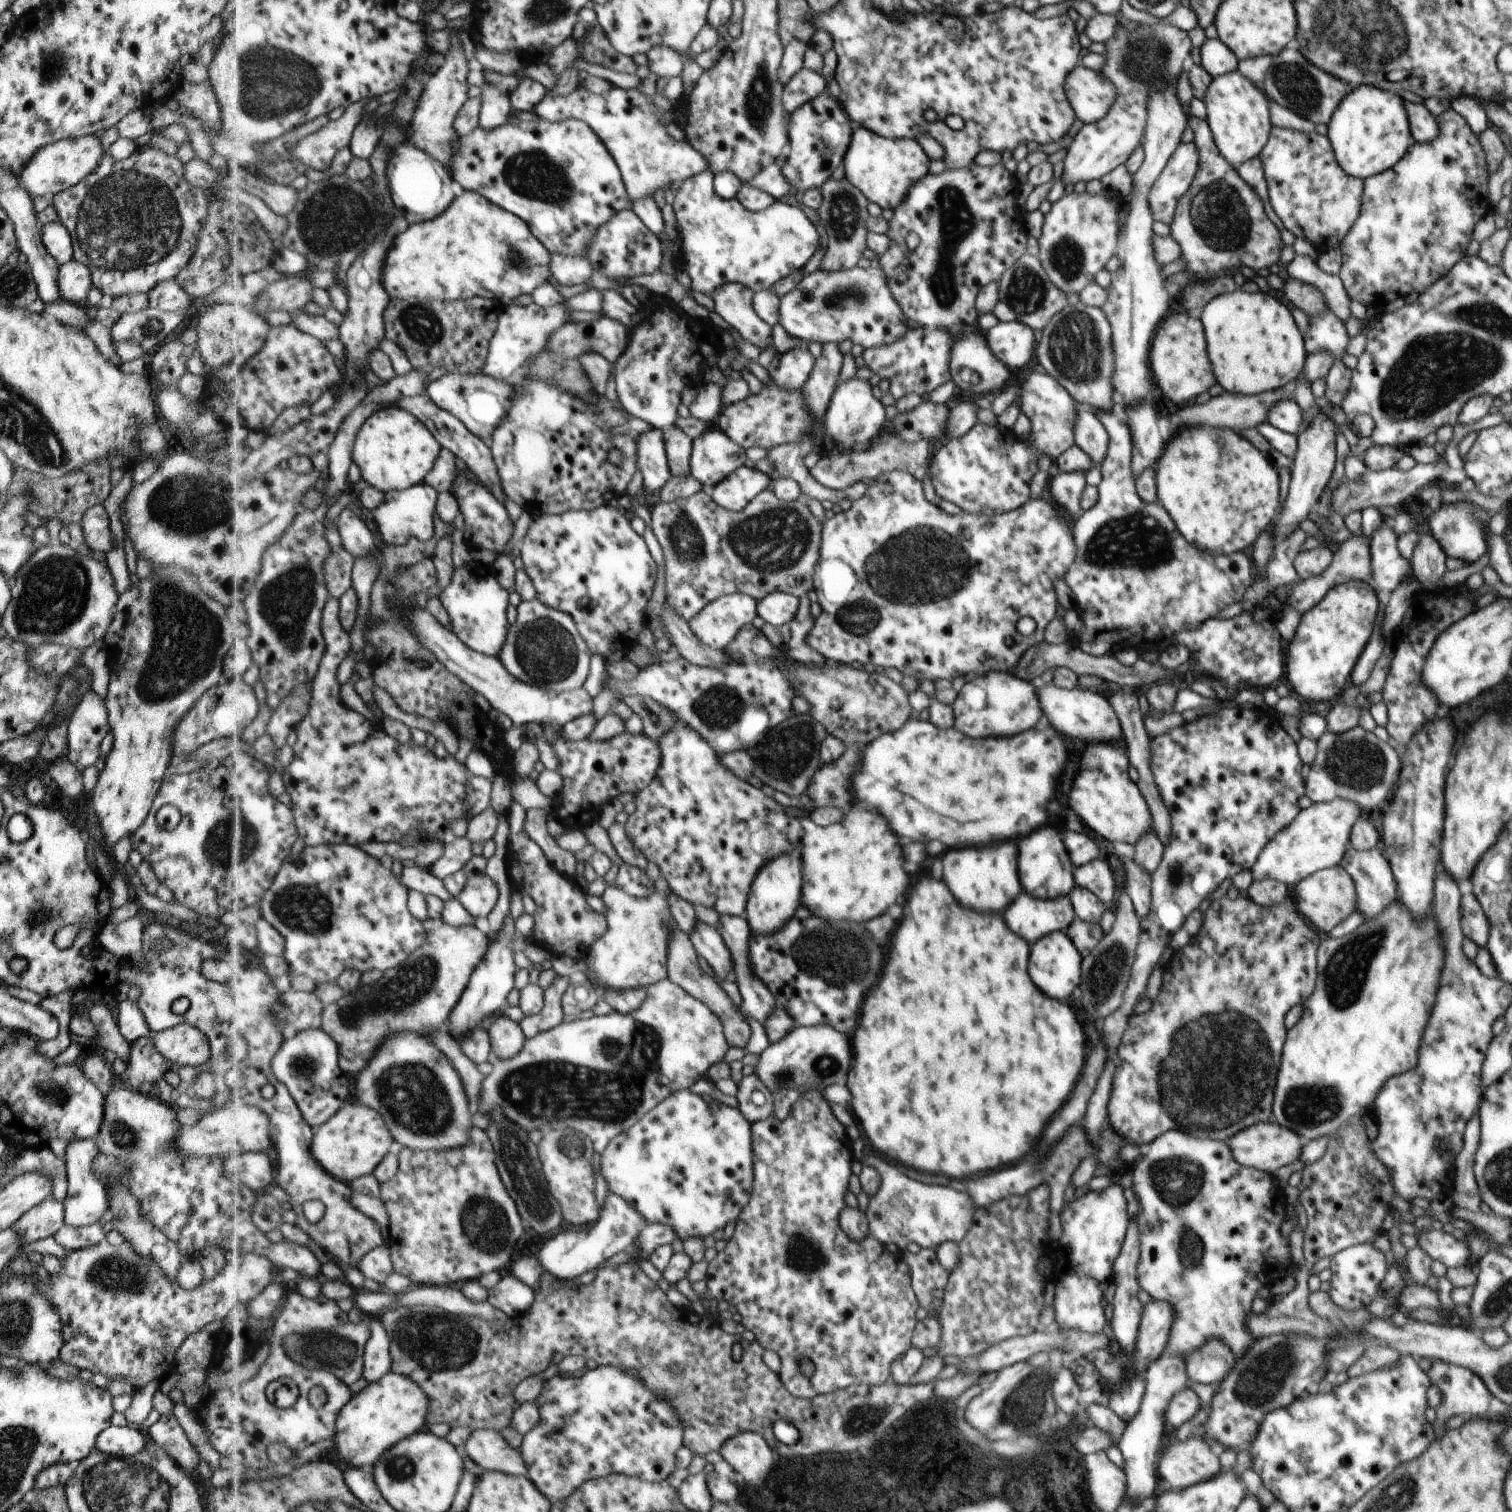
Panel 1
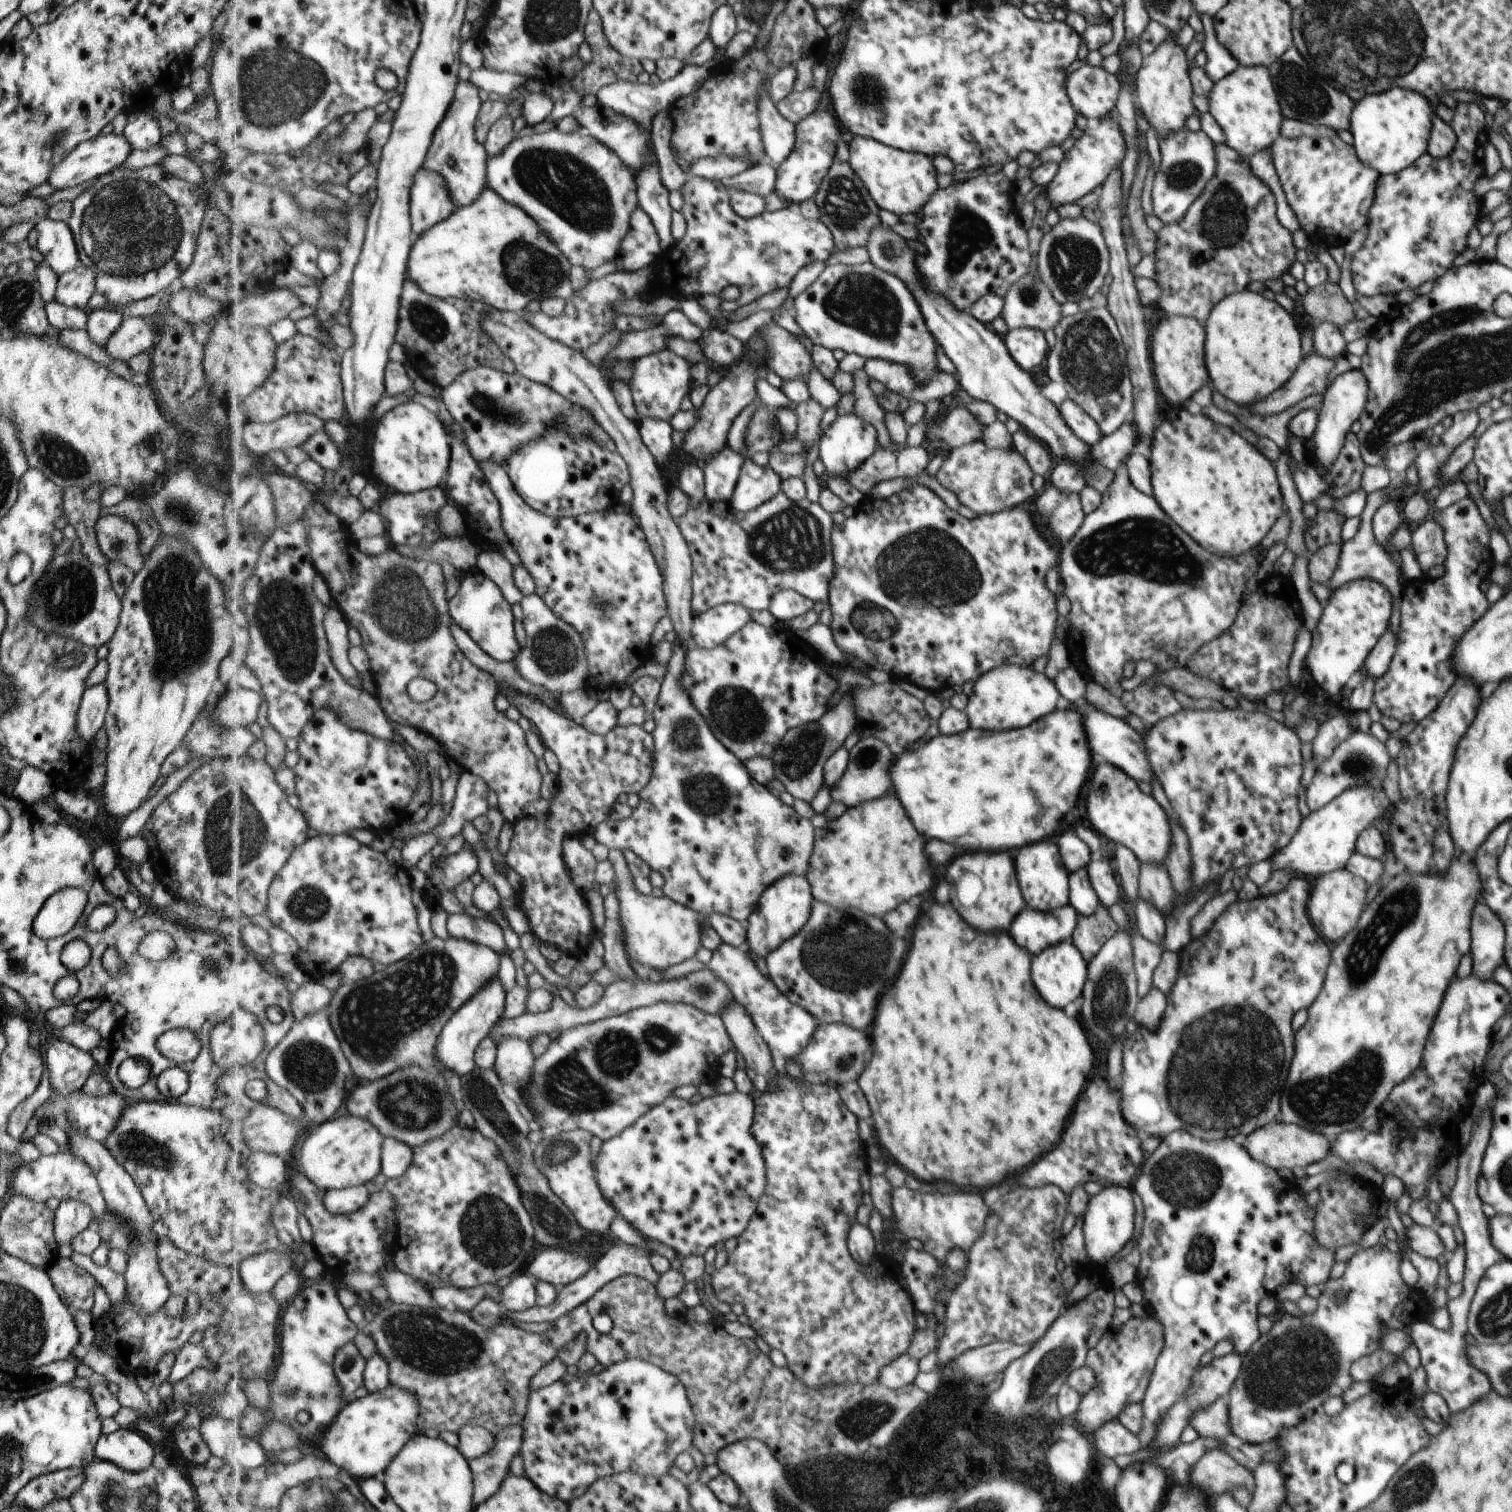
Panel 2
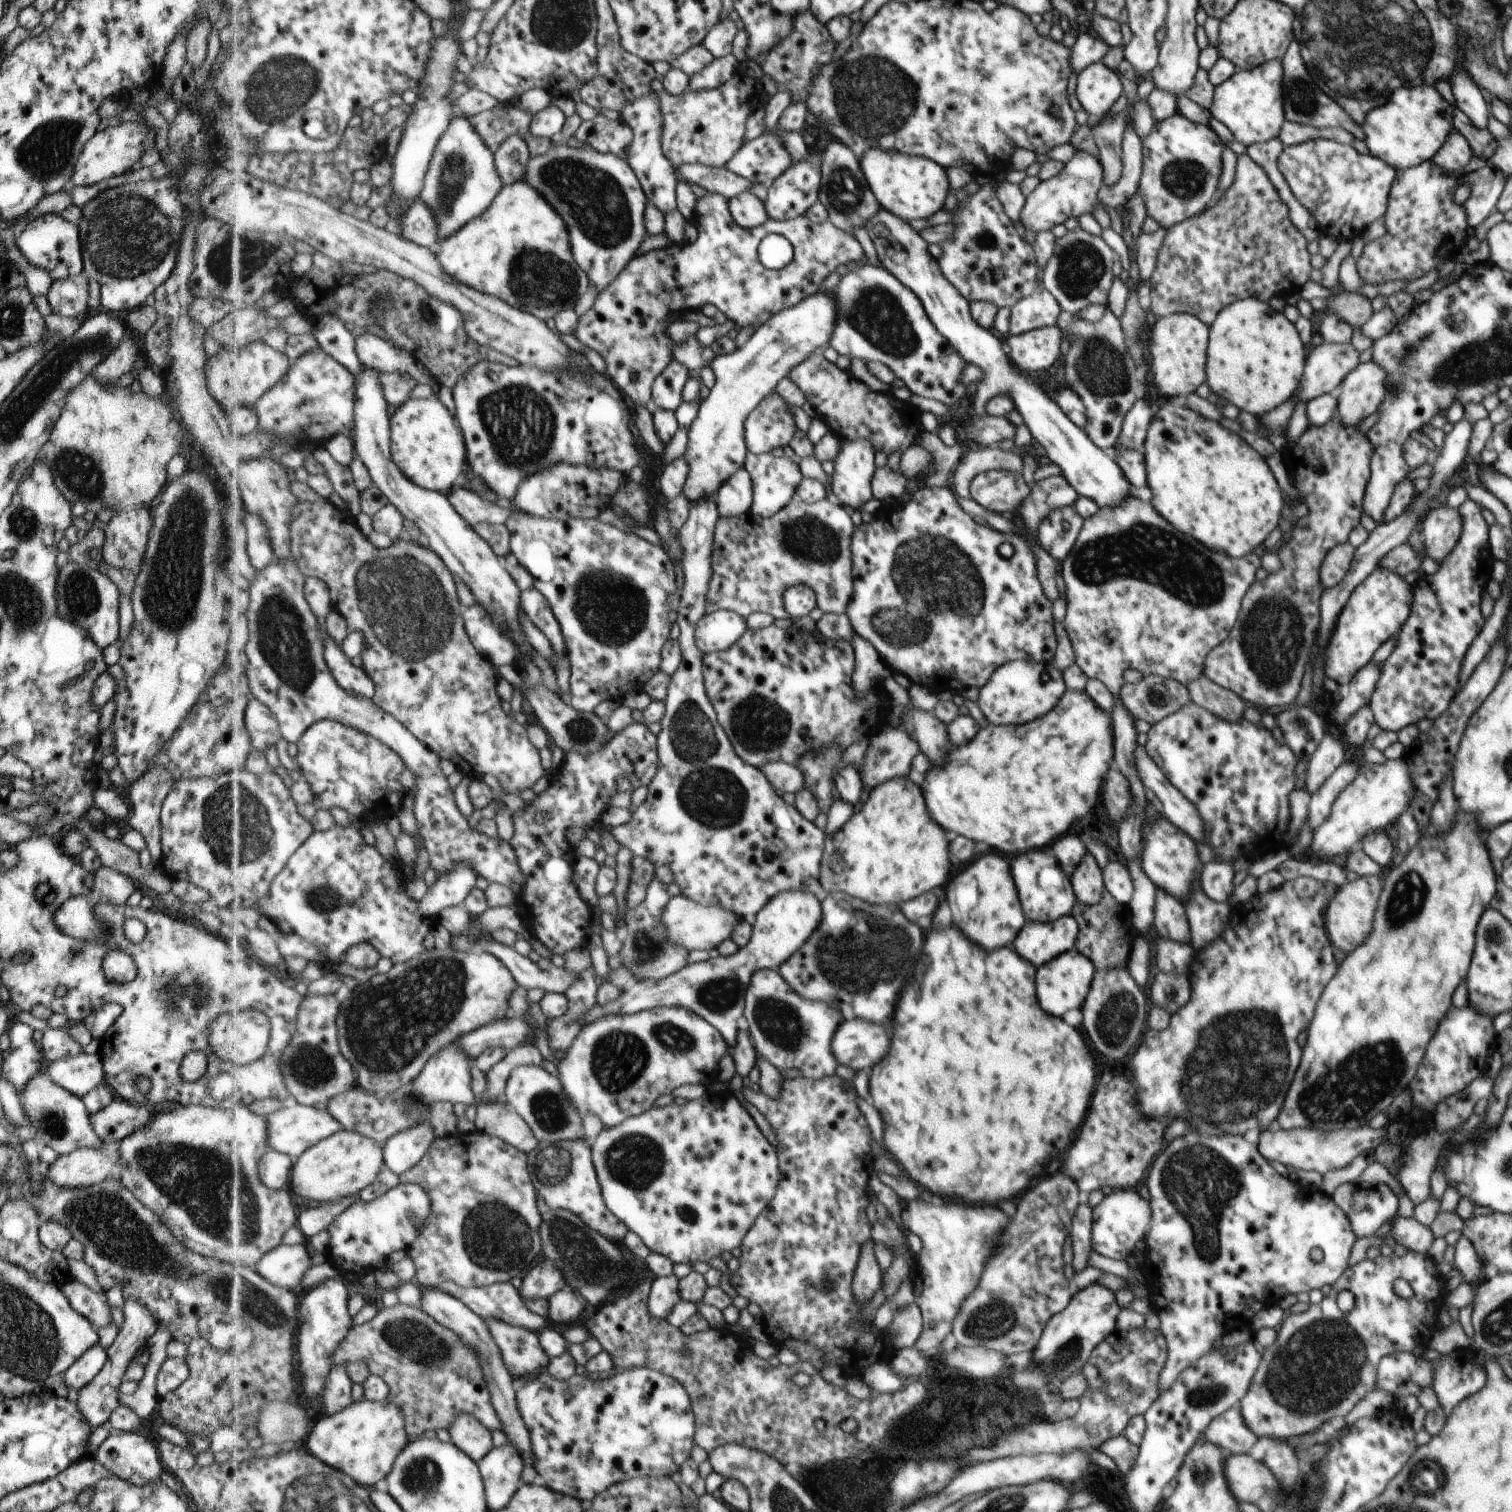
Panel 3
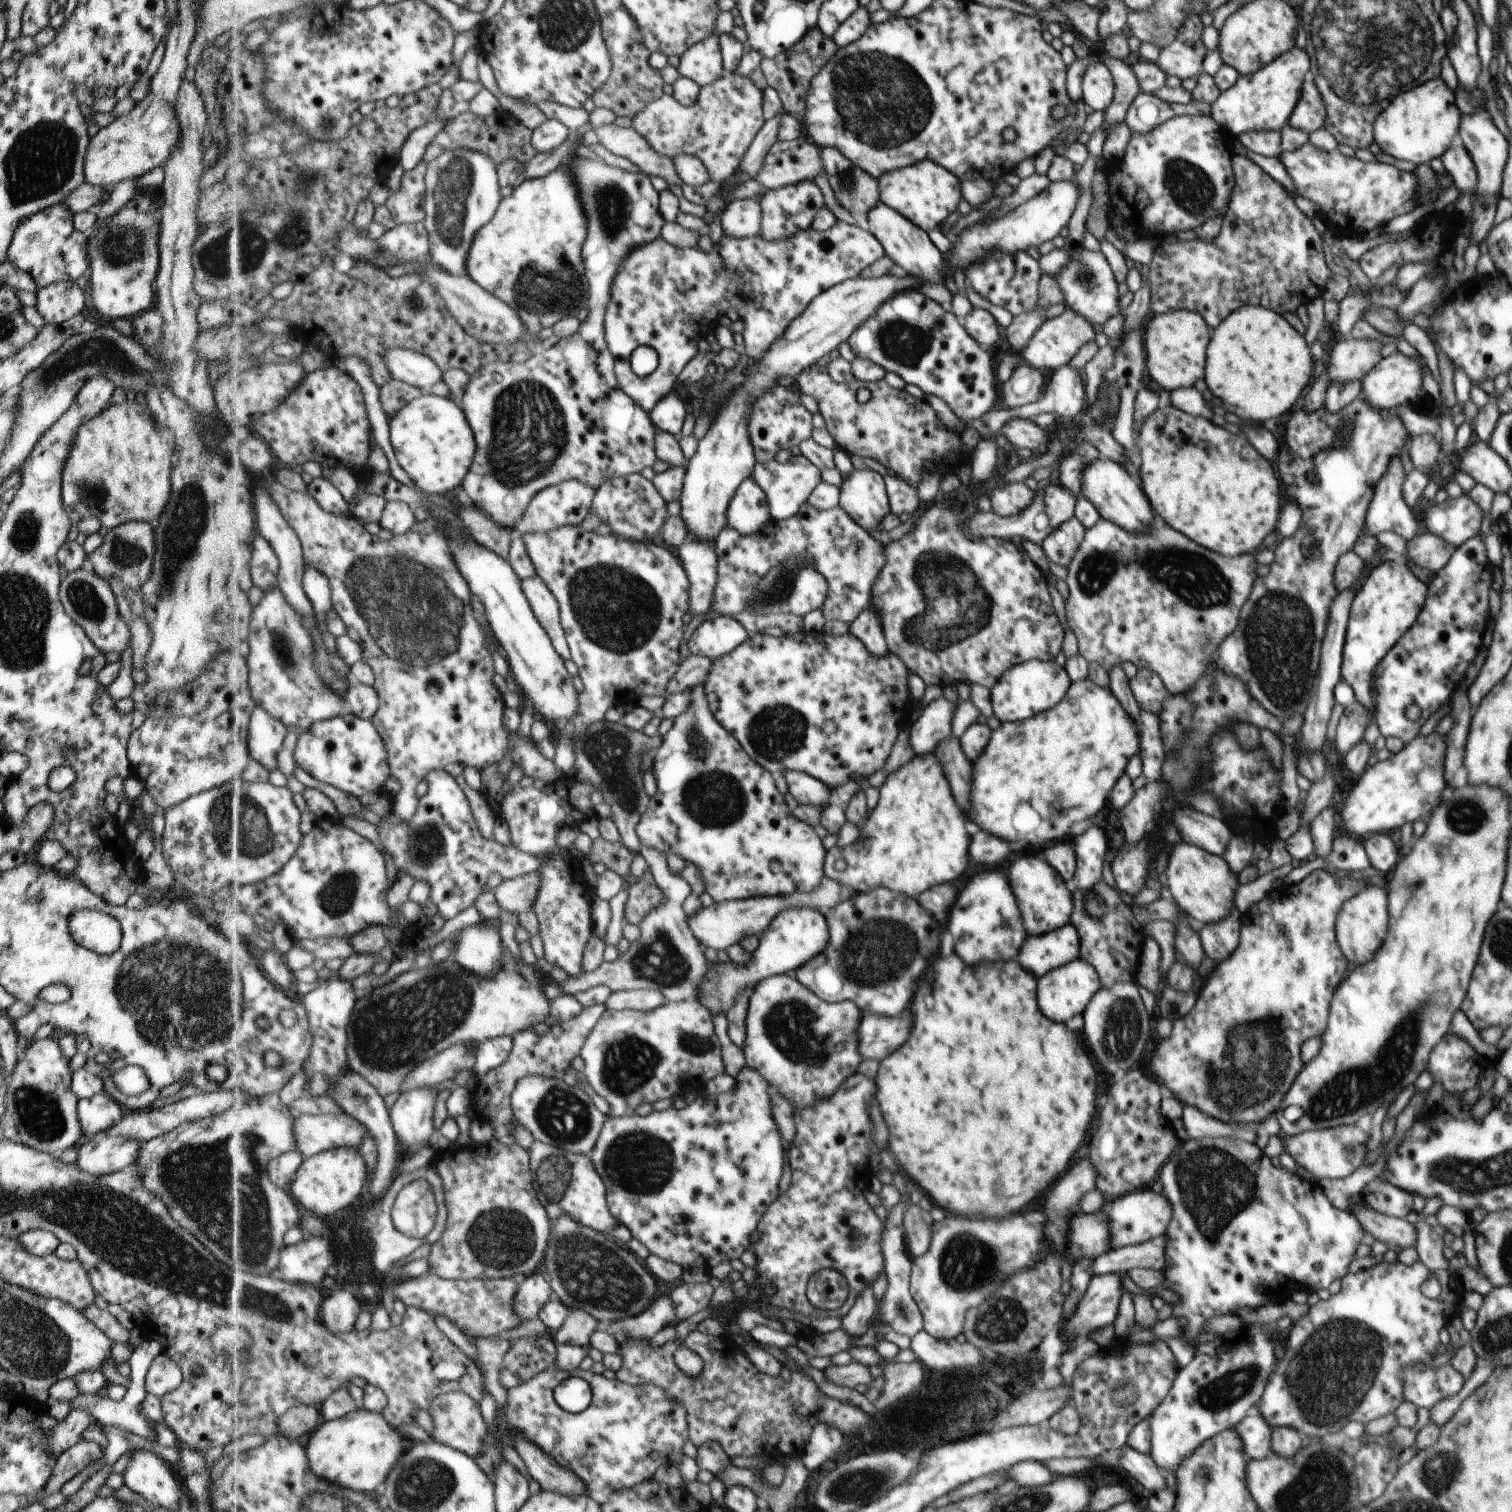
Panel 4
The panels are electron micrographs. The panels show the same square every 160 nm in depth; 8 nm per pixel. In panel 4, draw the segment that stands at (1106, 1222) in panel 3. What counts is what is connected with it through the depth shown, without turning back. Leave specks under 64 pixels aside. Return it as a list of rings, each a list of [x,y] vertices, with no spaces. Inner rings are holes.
[[[1150,1188],[1124,1194],[1121,1198],[1116,1198],[1111,1204],[1111,1208],[1106,1214],[1110,1218],[1108,1229],[1110,1230],[1110,1245],[1112,1249],[1134,1245],[1146,1240],[1163,1237],[1171,1222],[1171,1205],[1167,1198],[1161,1193],[1153,1194]]]

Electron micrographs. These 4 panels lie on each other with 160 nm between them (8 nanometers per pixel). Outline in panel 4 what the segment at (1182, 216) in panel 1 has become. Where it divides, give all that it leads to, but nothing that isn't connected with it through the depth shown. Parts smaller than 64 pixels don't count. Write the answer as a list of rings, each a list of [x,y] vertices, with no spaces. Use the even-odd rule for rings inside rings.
[[[1235,155],[1232,165],[1234,188],[1228,210],[1223,214],[1220,231],[1211,244],[1199,238],[1191,241],[1167,238],[1155,246],[1153,258],[1143,272],[1143,277],[1148,279],[1153,315],[1187,309],[1202,315],[1207,325],[1215,329],[1231,312],[1245,305],[1267,307],[1280,315],[1295,314],[1298,306],[1307,304],[1313,300],[1313,296],[1321,297],[1323,294],[1329,268],[1323,260],[1321,238],[1311,226],[1311,220],[1297,210],[1293,198],[1271,176],[1267,176],[1246,156]]]

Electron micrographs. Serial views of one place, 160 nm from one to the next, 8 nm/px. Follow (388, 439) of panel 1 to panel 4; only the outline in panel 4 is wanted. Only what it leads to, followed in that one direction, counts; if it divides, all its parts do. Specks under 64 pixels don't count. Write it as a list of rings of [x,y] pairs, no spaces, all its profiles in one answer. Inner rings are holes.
[[[425,393],[411,401],[397,416],[390,419],[390,431],[398,461],[414,478],[417,488],[432,495],[447,496],[462,486],[467,473],[474,464],[474,458],[478,452],[478,442],[466,412],[457,402],[444,396]]]

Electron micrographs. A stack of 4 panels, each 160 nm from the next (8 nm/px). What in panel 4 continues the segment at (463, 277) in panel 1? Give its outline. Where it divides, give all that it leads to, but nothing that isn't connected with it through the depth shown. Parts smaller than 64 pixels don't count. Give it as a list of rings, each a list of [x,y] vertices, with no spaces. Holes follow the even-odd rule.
[[[565,164],[546,177],[523,181],[511,196],[505,197],[493,220],[479,230],[470,248],[468,274],[485,290],[514,308],[533,335],[551,328],[567,317],[588,308],[590,282],[582,250],[590,232],[590,220],[580,195],[576,174]]]

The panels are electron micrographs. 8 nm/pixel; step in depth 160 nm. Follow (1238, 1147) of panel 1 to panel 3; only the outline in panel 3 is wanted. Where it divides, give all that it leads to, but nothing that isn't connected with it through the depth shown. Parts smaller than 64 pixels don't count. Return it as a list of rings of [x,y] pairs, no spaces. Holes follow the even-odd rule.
[[[1368,1126],[1358,1129],[1333,1129],[1332,1131],[1308,1128],[1289,1129],[1288,1131],[1279,1129],[1275,1132],[1260,1131],[1256,1147],[1265,1160],[1276,1160],[1284,1166],[1291,1166],[1291,1168],[1305,1170],[1305,1172],[1315,1170],[1323,1175],[1329,1170],[1339,1170],[1347,1166],[1358,1154],[1374,1149],[1389,1136],[1386,1129],[1372,1129]]]

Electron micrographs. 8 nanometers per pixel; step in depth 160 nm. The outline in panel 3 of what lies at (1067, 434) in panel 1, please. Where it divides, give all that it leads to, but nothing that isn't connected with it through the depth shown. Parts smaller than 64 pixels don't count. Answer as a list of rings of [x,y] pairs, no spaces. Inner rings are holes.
[[[988,470],[969,483],[971,499],[991,512],[1013,512],[1029,496],[1023,477],[1008,470]]]

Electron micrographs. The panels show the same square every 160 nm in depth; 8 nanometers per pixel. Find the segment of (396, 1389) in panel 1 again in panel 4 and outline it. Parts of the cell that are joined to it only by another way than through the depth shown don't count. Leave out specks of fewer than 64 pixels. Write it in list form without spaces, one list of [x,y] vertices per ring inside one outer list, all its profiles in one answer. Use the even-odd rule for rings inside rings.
[[[362,1408],[343,1418],[324,1421],[308,1440],[306,1449],[311,1470],[320,1479],[358,1493],[380,1496],[383,1482],[389,1478],[408,1445],[407,1439],[387,1422],[383,1413]]]

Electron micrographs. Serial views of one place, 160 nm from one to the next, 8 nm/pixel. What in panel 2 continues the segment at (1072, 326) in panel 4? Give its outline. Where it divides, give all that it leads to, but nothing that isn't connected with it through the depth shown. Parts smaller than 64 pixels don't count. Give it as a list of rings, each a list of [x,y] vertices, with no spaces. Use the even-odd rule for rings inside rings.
[[[1028,328],[1008,330],[1004,336],[1007,350],[1014,361],[1028,373],[1046,358],[1049,348],[1043,331]]]

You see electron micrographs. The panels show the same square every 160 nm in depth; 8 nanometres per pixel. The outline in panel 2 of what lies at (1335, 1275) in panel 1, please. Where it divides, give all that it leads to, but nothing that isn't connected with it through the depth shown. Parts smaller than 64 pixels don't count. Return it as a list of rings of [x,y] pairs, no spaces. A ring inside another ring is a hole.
[[[1379,1244],[1355,1254],[1346,1262],[1347,1266],[1338,1279],[1326,1282],[1316,1298],[1314,1314],[1296,1317],[1284,1312],[1267,1334],[1259,1335],[1243,1355],[1243,1370],[1227,1394],[1231,1434],[1256,1445],[1281,1438],[1290,1427],[1299,1425],[1315,1411],[1327,1410],[1327,1402],[1331,1402],[1331,1398],[1347,1398],[1347,1388],[1355,1381],[1351,1376],[1351,1366],[1379,1350],[1382,1331],[1401,1331],[1405,1326],[1411,1326],[1412,1322],[1429,1320],[1431,1314],[1435,1314],[1435,1298],[1402,1281],[1398,1267],[1401,1259],[1401,1252],[1392,1253]],[[1335,1293],[1344,1296],[1342,1303],[1333,1302]]]

